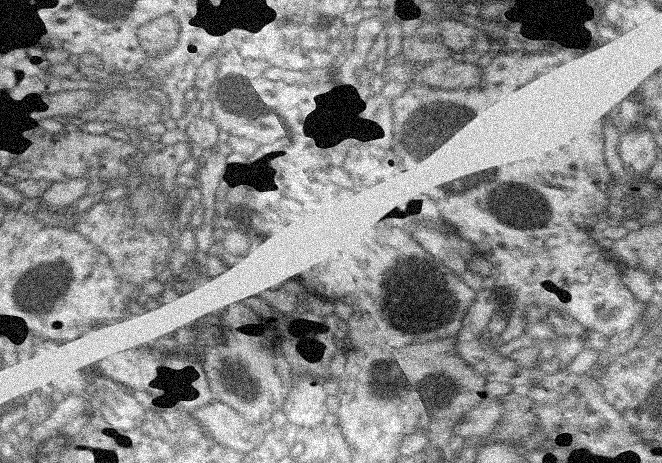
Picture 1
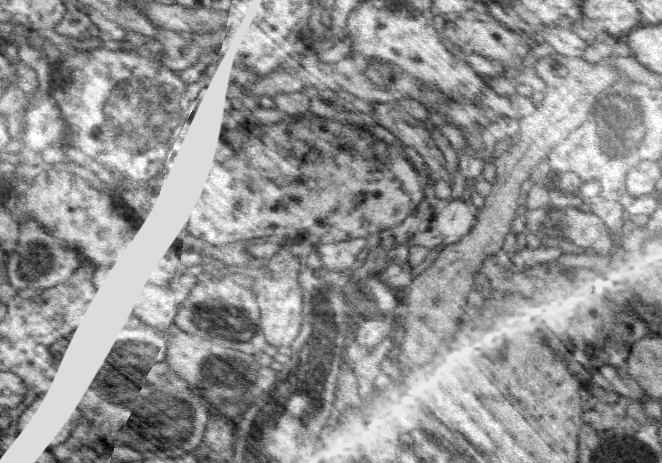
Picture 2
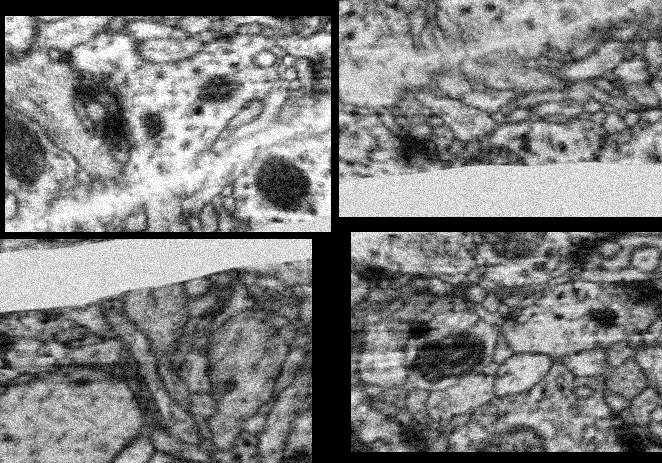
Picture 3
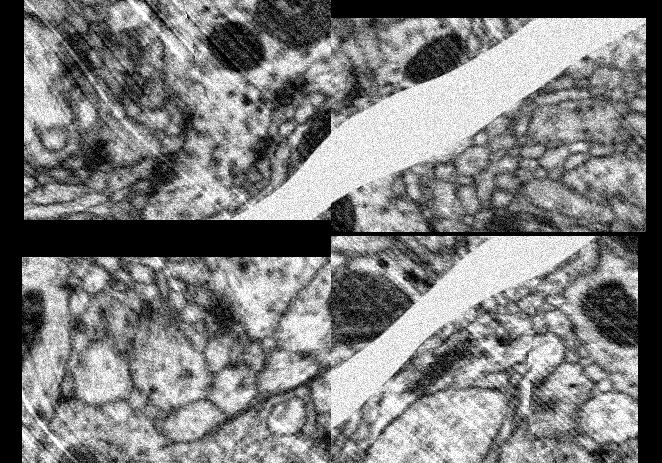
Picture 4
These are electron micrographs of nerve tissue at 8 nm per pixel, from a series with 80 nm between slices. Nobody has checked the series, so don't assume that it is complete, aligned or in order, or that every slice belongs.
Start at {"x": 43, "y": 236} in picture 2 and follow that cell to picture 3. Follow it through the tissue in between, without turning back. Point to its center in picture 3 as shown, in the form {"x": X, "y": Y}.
{"x": 586, "y": 365}

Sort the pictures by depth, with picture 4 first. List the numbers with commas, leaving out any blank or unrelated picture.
4, 1, 3, 2

